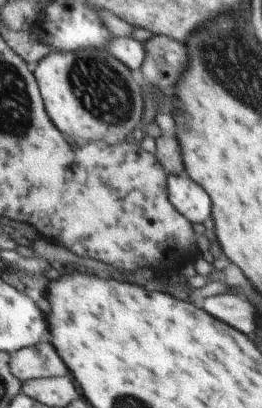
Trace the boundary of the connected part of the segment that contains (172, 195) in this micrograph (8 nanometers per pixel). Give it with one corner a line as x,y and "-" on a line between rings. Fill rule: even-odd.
168,174
167,191
171,205
192,224
205,223
211,217
211,198
187,175

